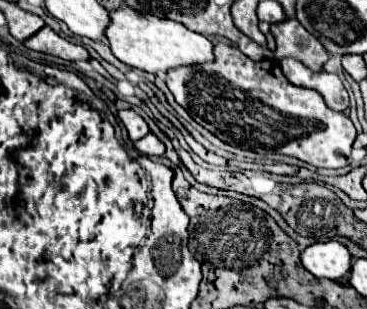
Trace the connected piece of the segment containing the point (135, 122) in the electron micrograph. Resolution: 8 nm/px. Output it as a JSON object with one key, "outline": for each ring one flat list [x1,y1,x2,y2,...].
{"outline":[[130,109,130,111,118,111,118,117,120,117,122,123,126,125,128,135,130,135,132,141,138,141,140,137,144,137,144,135,150,133,148,123,146,123,138,113,134,113,132,109]]}

